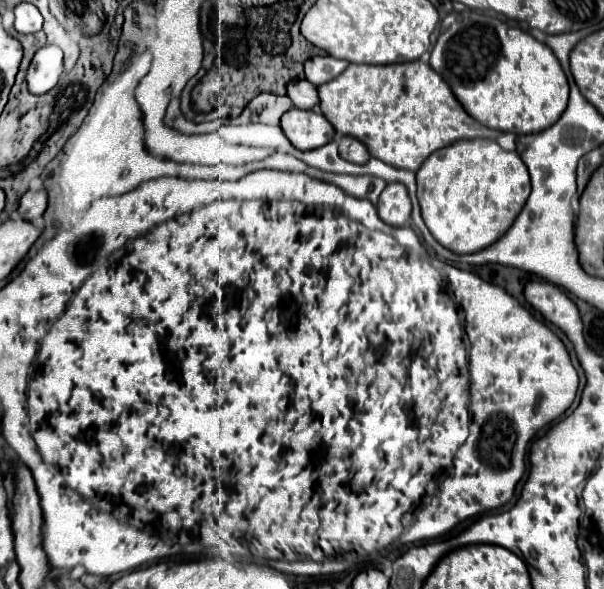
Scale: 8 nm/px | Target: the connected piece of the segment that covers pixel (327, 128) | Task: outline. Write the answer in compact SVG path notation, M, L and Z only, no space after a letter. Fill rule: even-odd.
M289 109L281 117L281 129L285 137L301 151L311 151L329 143L335 135L331 123L317 111Z

